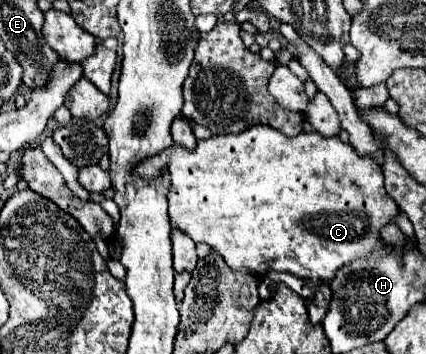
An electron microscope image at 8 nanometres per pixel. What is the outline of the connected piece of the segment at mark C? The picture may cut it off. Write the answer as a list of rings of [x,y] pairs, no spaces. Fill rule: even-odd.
[[[257,125],[239,135],[213,135],[199,141],[193,153],[173,145],[167,153],[143,161],[137,173],[157,177],[165,165],[171,173],[171,227],[185,231],[195,243],[207,243],[231,269],[247,269],[257,275],[285,271],[311,285],[331,283],[341,267],[383,249],[379,233],[399,215],[399,207],[383,189],[381,165],[369,155],[359,155],[339,137],[323,137],[317,131],[285,137],[277,129]]]

